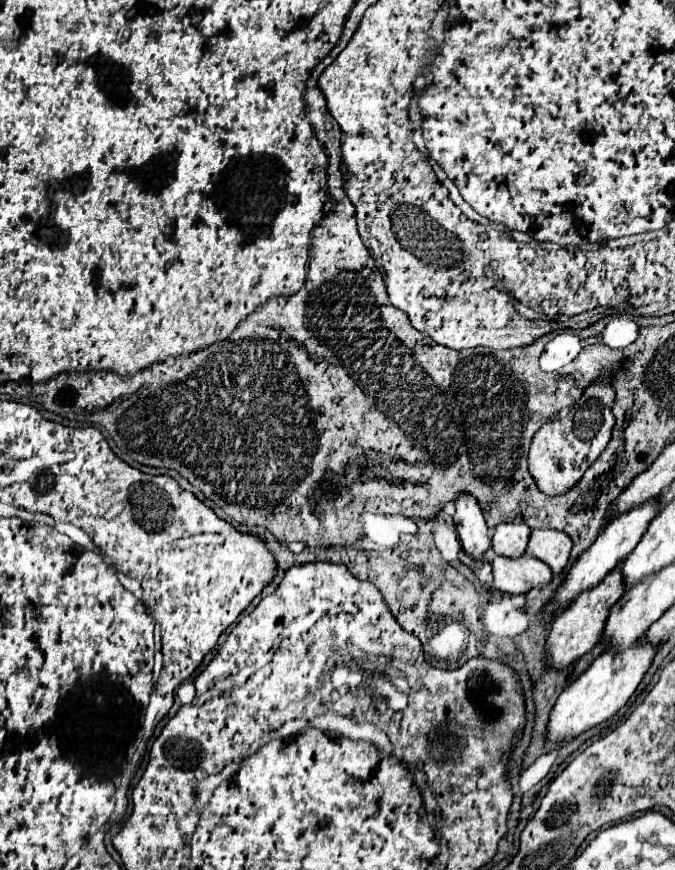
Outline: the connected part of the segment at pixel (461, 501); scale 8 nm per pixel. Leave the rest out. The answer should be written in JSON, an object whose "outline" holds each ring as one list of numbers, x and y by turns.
{"outline":[[458,493,454,499,454,525,462,541,462,549,476,561,490,561,490,535,478,501,470,493]]}

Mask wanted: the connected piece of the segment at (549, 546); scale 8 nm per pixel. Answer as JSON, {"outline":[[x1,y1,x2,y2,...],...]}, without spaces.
{"outline":[[532,529,526,553,544,561,554,573,560,573,568,561,570,549,572,541,566,533,554,529]]}

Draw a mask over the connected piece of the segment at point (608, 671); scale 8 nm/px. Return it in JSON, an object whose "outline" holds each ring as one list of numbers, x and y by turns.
{"outline":[[634,643,630,649,622,651,620,655,602,653,588,671,584,671,574,683,570,683,560,697,556,699,550,717,548,717,548,727,546,727,546,741,548,743,568,743,570,739,580,737,588,729,608,721,612,715,616,715,626,701,632,697,636,691,638,683,642,681,644,673,648,671,652,657,656,655,656,649,652,645,640,647]]}

